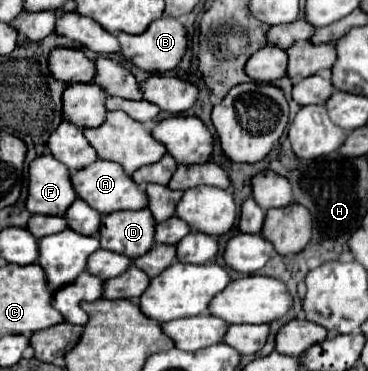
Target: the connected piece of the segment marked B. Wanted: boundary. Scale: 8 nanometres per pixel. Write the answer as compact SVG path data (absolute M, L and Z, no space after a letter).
M162 16L158 20L154 20L146 32L142 34L126 34L126 32L120 32L118 34L118 40L122 44L122 54L134 64L138 66L140 70L146 70L150 74L164 74L164 72L170 72L174 70L180 60L184 58L186 54L186 48L188 48L188 40L186 40L186 28L176 20L176 18L170 18L170 16Z

